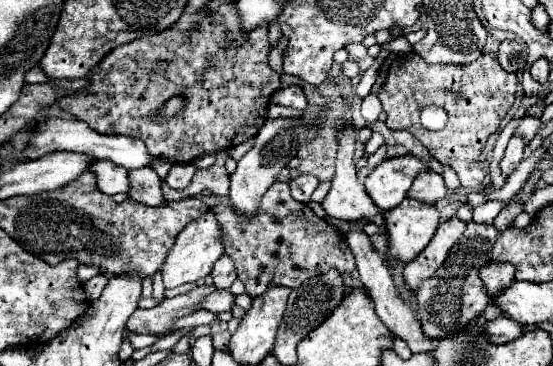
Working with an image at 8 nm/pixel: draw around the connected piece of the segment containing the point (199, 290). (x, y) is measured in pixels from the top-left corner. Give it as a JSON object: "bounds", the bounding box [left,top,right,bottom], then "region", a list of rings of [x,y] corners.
{"bounds":[126,287,216,335],"region":[[[196,287],[184,295],[176,295],[172,299],[166,299],[162,301],[160,305],[152,307],[152,309],[136,309],[126,327],[128,331],[132,333],[156,333],[156,335],[164,335],[164,333],[170,333],[172,325],[198,311],[198,305],[204,301],[204,297],[210,293],[210,291],[216,291],[216,287]]]}

